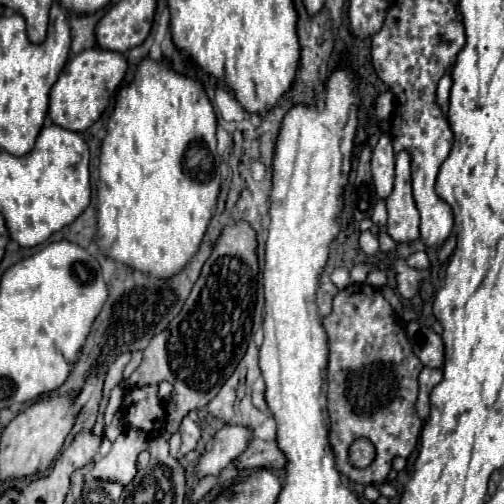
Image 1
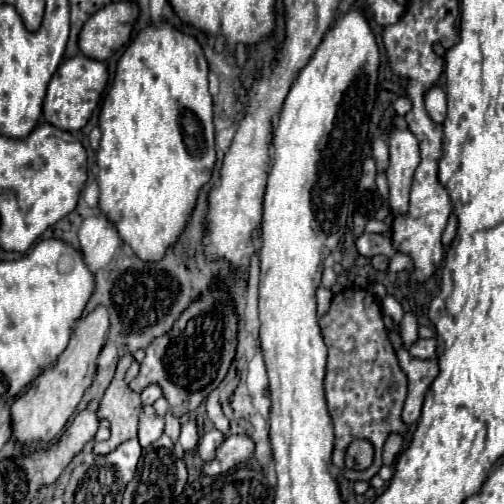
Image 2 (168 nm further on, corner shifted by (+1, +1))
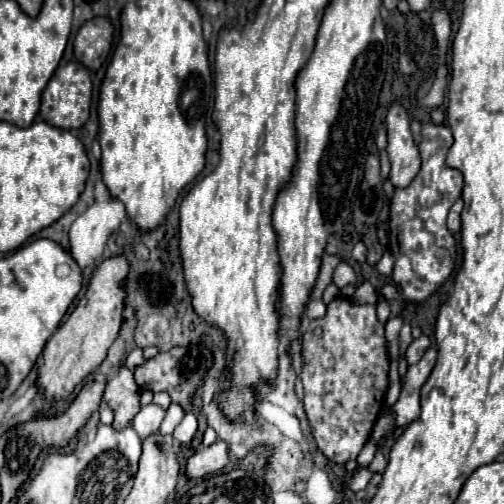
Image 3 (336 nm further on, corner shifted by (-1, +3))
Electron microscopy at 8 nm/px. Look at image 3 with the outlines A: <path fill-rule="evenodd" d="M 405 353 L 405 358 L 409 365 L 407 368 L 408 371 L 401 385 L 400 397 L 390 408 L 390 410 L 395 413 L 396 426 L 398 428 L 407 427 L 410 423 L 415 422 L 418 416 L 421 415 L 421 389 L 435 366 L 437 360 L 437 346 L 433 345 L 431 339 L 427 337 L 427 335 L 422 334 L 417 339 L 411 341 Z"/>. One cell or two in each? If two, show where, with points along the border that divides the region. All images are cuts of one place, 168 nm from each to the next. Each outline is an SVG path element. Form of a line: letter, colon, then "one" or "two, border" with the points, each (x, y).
A: two, border (432, 343), (416, 362), (409, 365)

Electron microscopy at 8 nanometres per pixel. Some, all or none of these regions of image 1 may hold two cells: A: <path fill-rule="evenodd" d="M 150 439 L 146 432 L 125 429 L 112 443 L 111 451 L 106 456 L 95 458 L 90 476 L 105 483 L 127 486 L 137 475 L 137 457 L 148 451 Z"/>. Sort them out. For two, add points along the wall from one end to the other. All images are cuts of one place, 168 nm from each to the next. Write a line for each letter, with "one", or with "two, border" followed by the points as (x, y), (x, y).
A: one

